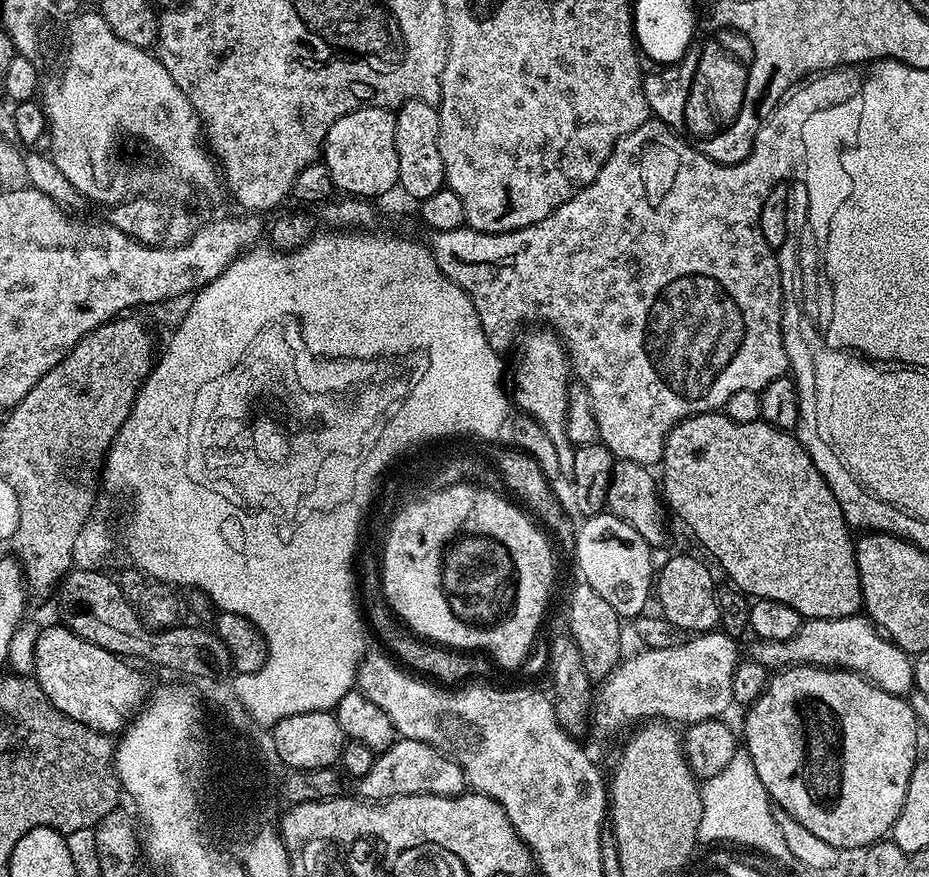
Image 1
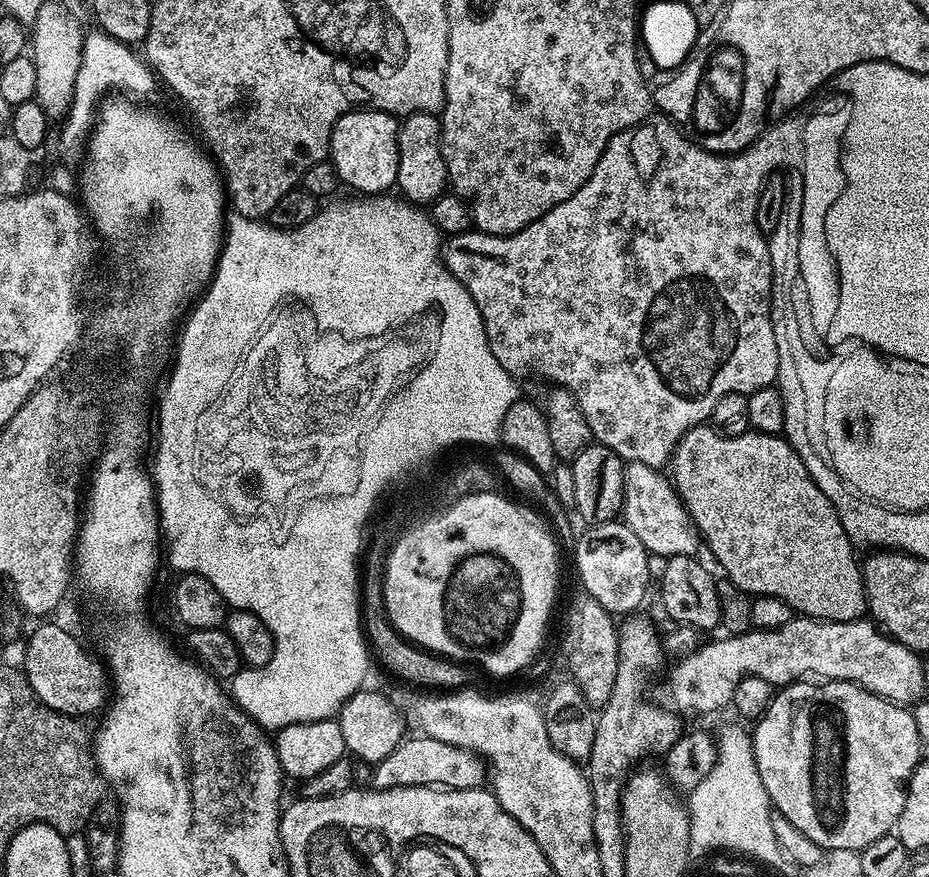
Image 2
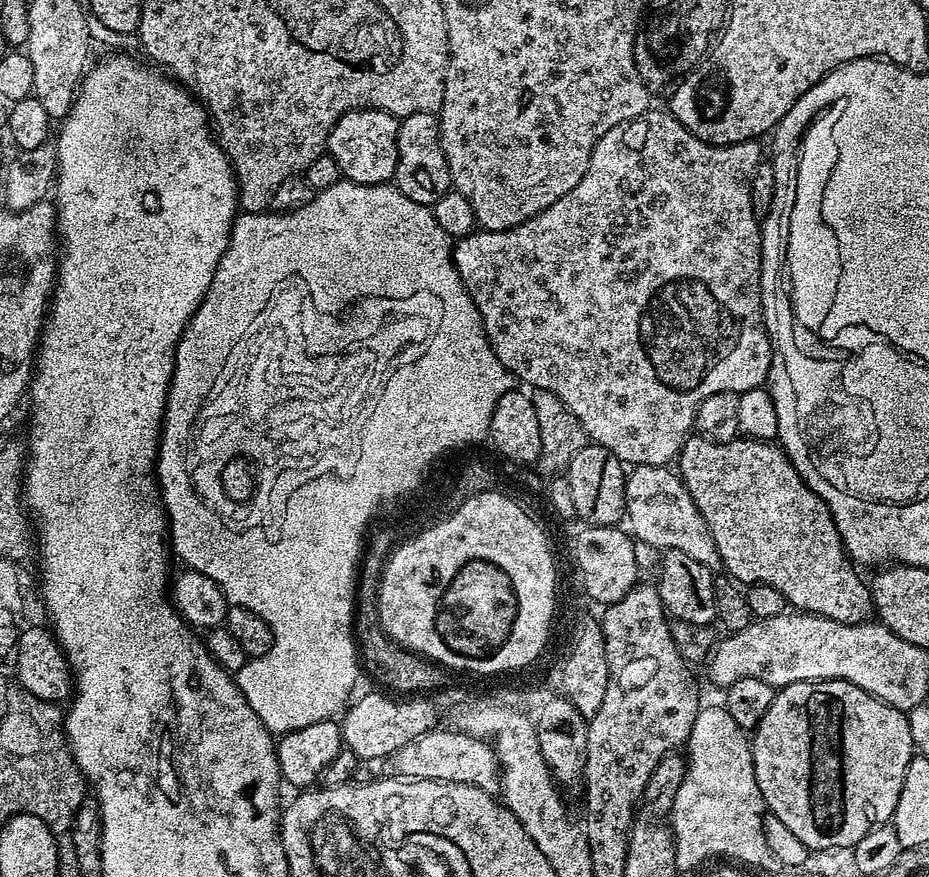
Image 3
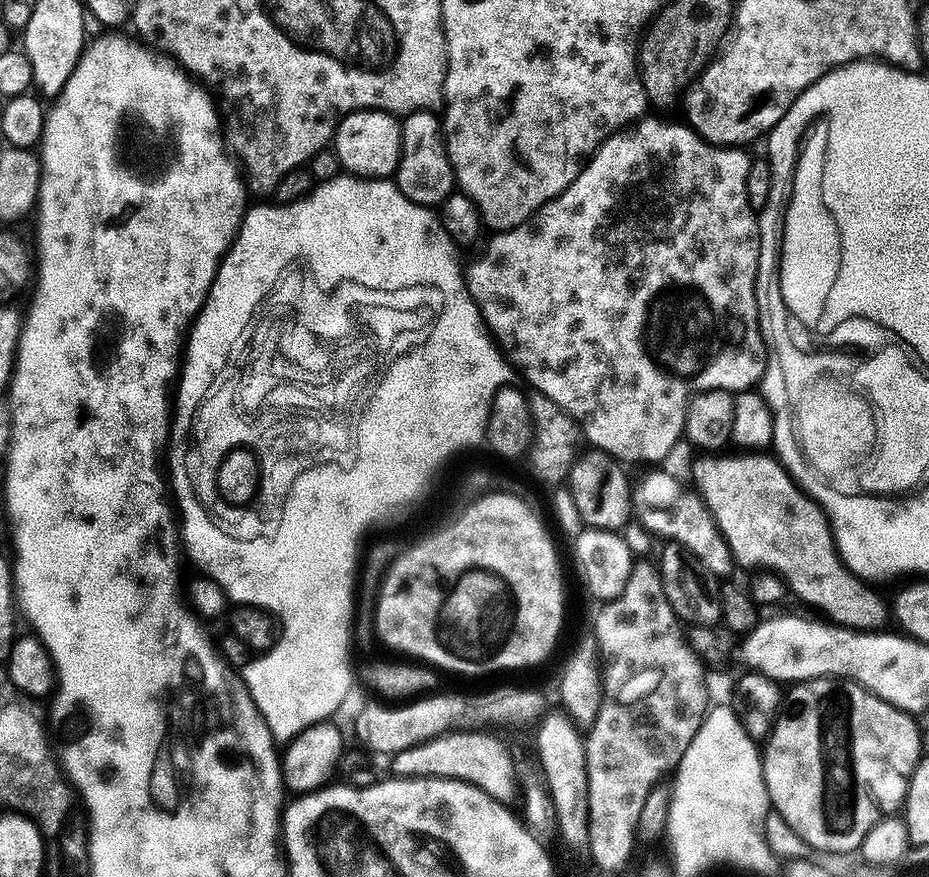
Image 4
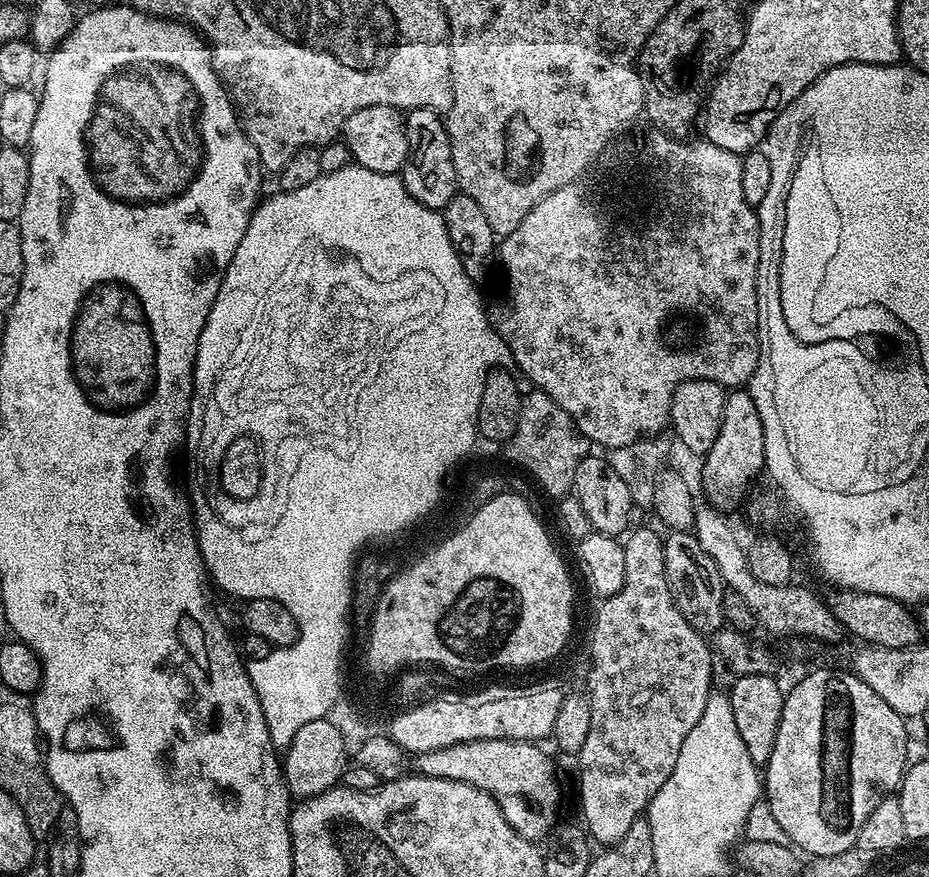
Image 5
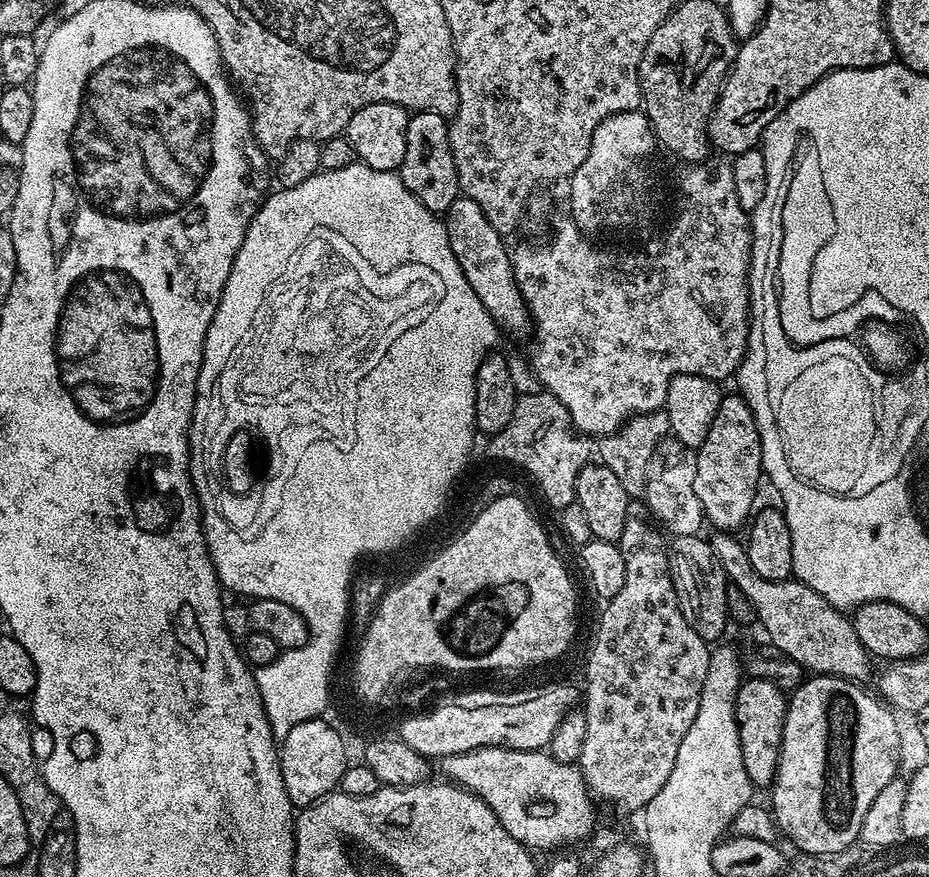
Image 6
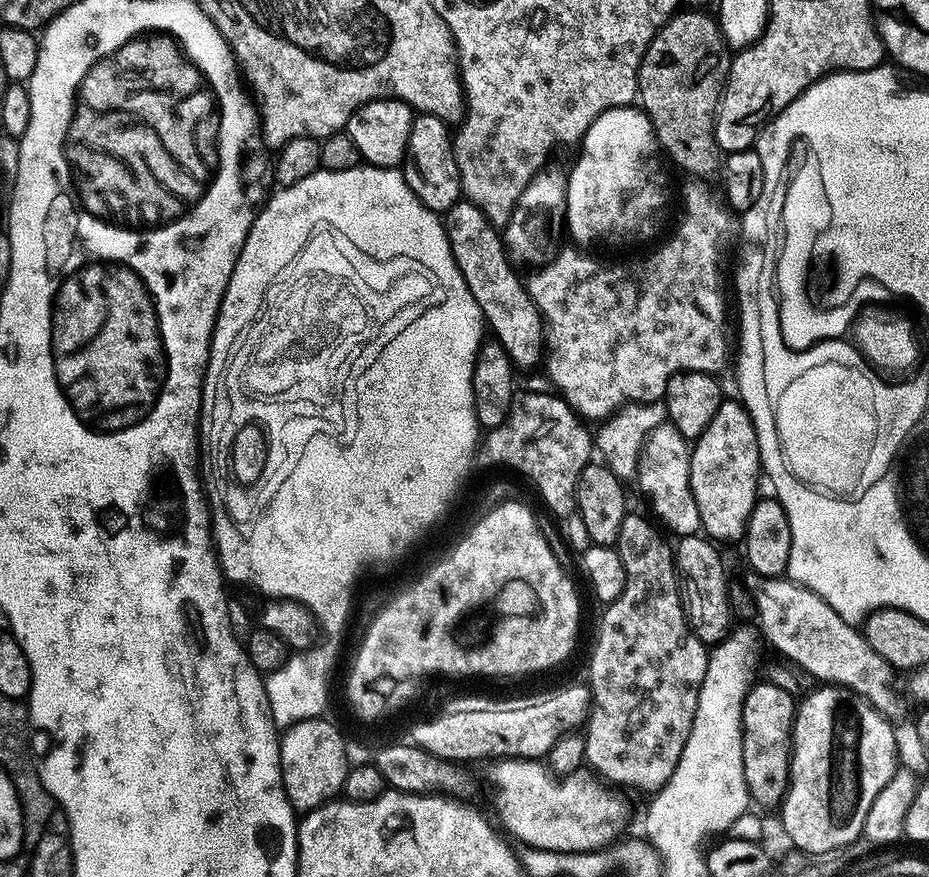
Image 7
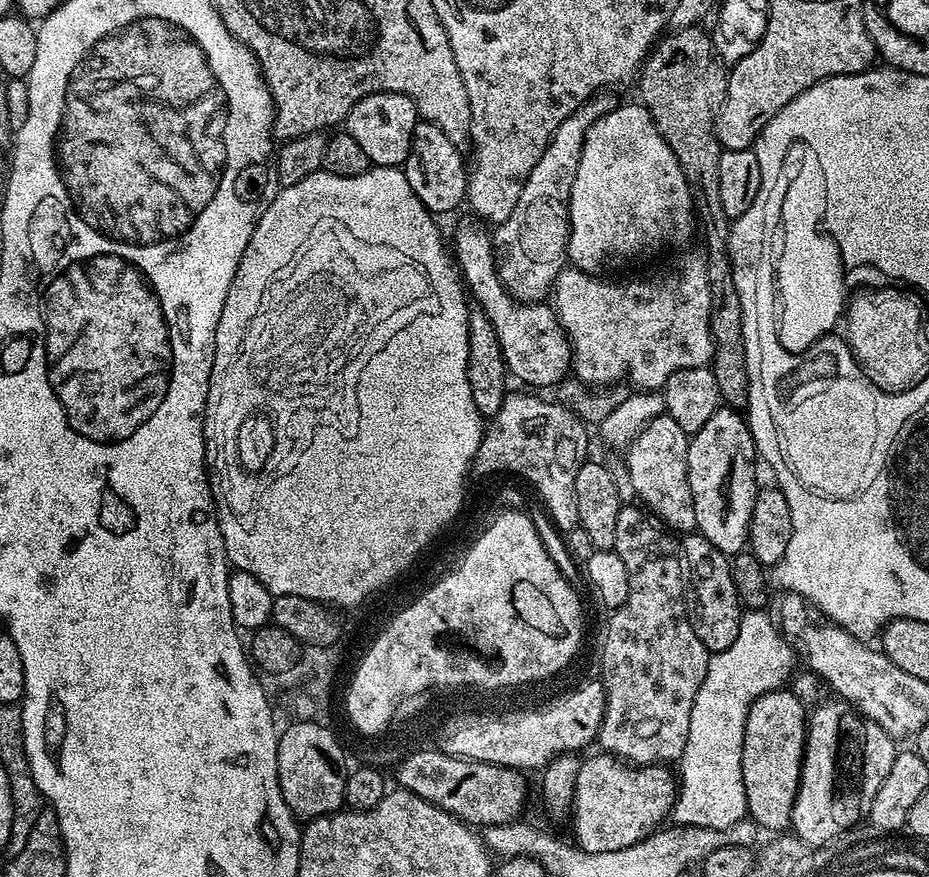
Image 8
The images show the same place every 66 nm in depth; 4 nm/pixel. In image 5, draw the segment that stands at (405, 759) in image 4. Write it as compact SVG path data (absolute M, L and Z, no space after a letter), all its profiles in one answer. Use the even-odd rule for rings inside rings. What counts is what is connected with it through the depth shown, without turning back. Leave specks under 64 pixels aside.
M479 740L478 742L462 742L449 748L439 748L419 753L419 775L430 778L446 778L461 780L470 786L488 792L496 801L510 826L522 838L533 842L545 839L557 827L556 811L560 808L560 780L556 777L556 768L552 760L543 752L541 745L526 740Z

